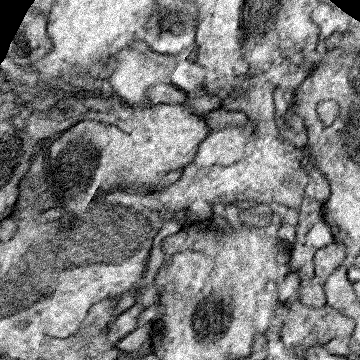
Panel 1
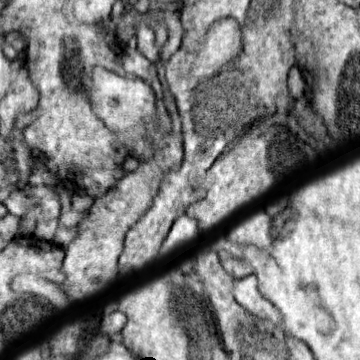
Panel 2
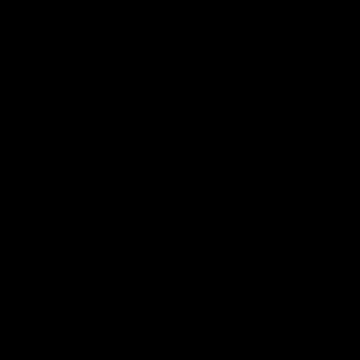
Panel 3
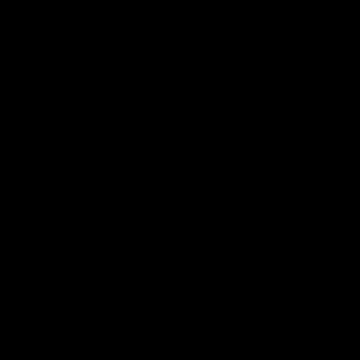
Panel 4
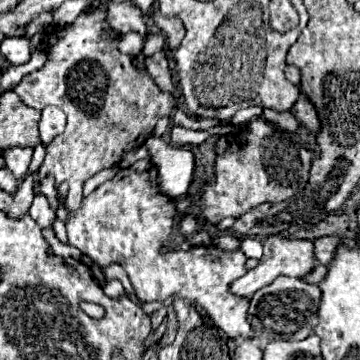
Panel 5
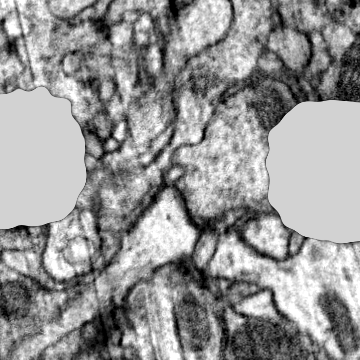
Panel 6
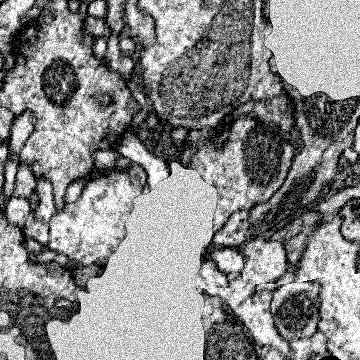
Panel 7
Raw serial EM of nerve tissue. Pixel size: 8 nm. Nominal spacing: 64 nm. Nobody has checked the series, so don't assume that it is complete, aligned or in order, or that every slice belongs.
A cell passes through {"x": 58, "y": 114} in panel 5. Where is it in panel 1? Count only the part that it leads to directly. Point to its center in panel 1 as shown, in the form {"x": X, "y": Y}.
{"x": 287, "y": 290}

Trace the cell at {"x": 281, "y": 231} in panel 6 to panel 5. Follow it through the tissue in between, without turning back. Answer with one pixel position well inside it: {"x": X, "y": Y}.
{"x": 293, "y": 258}

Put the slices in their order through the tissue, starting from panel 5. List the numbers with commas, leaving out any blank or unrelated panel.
5, 7, 1, 2, 6

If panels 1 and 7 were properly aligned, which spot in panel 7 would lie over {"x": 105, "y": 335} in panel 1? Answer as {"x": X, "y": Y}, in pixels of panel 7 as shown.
{"x": 120, "y": 2}

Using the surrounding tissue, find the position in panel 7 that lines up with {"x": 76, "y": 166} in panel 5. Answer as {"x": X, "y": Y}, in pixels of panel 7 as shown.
{"x": 56, "y": 168}

